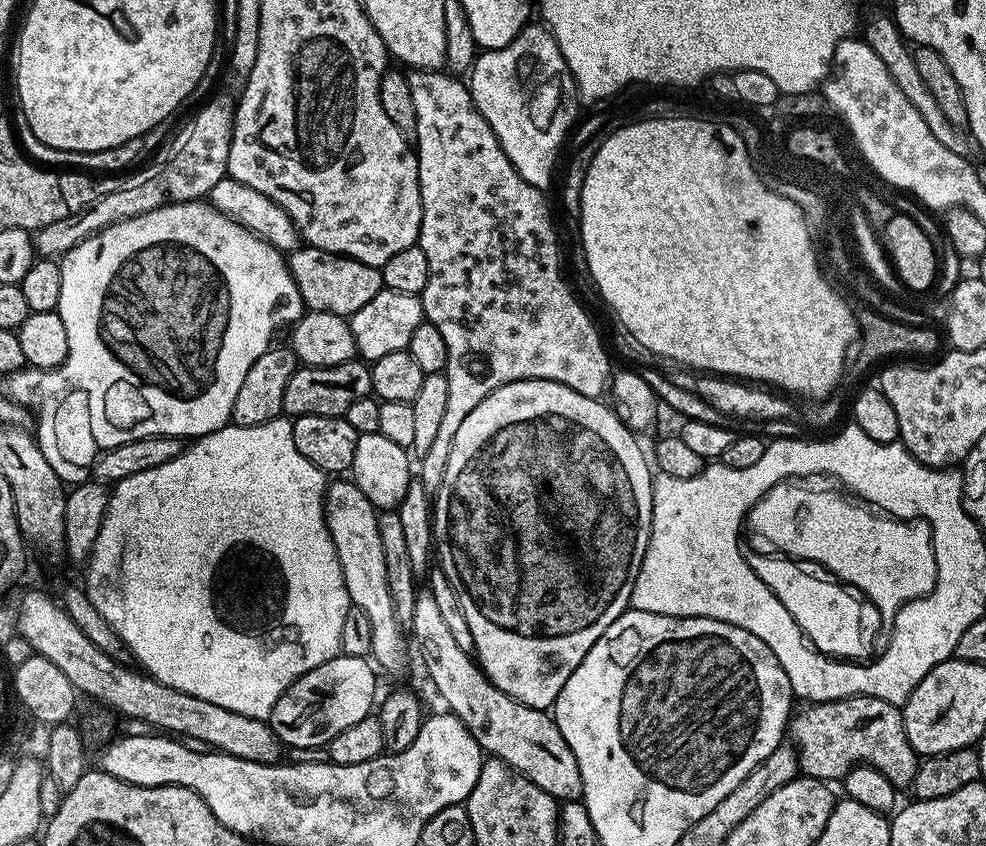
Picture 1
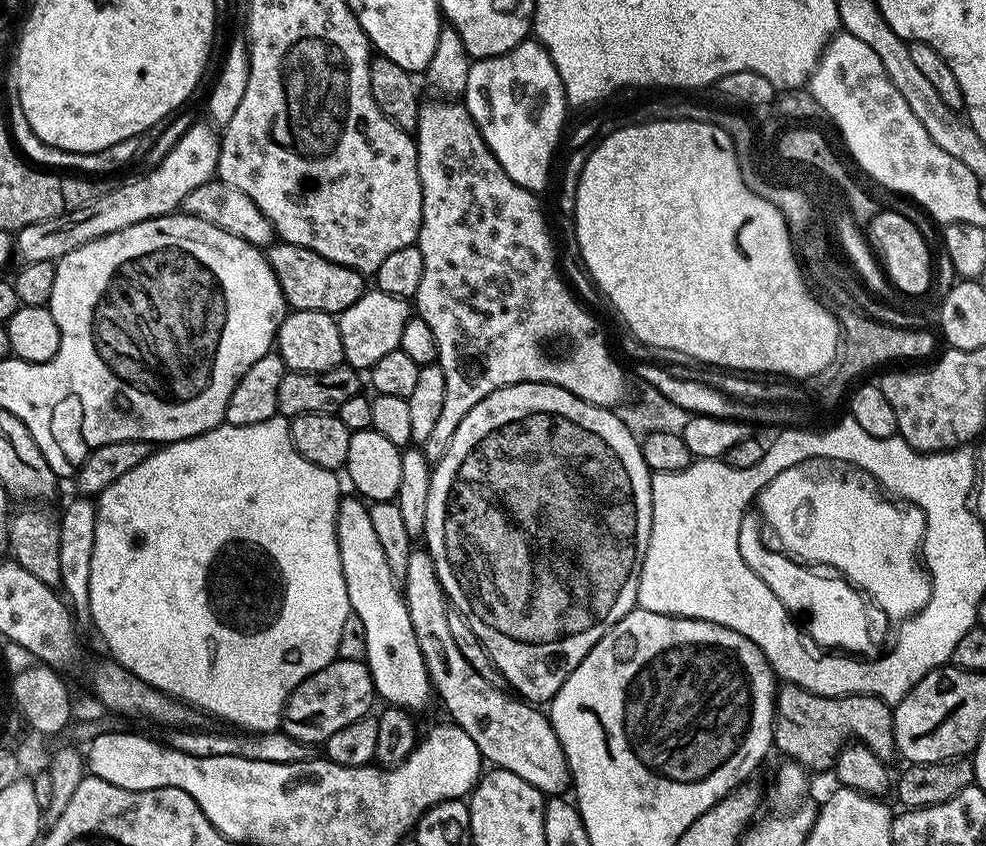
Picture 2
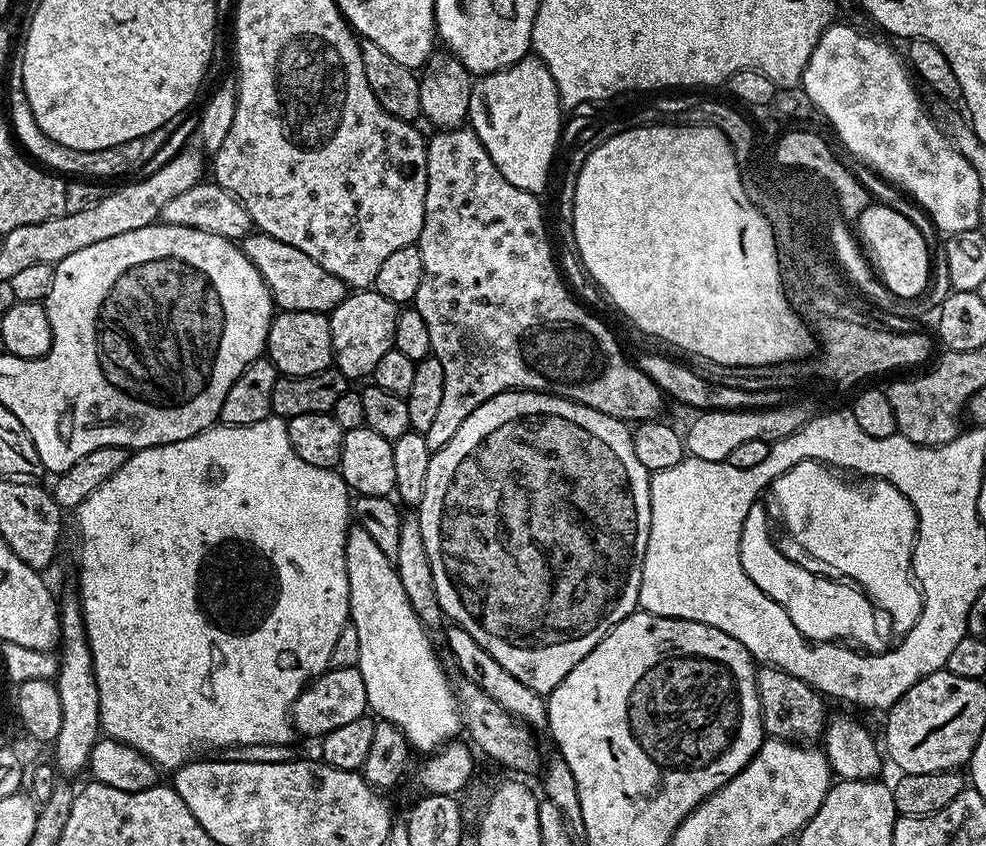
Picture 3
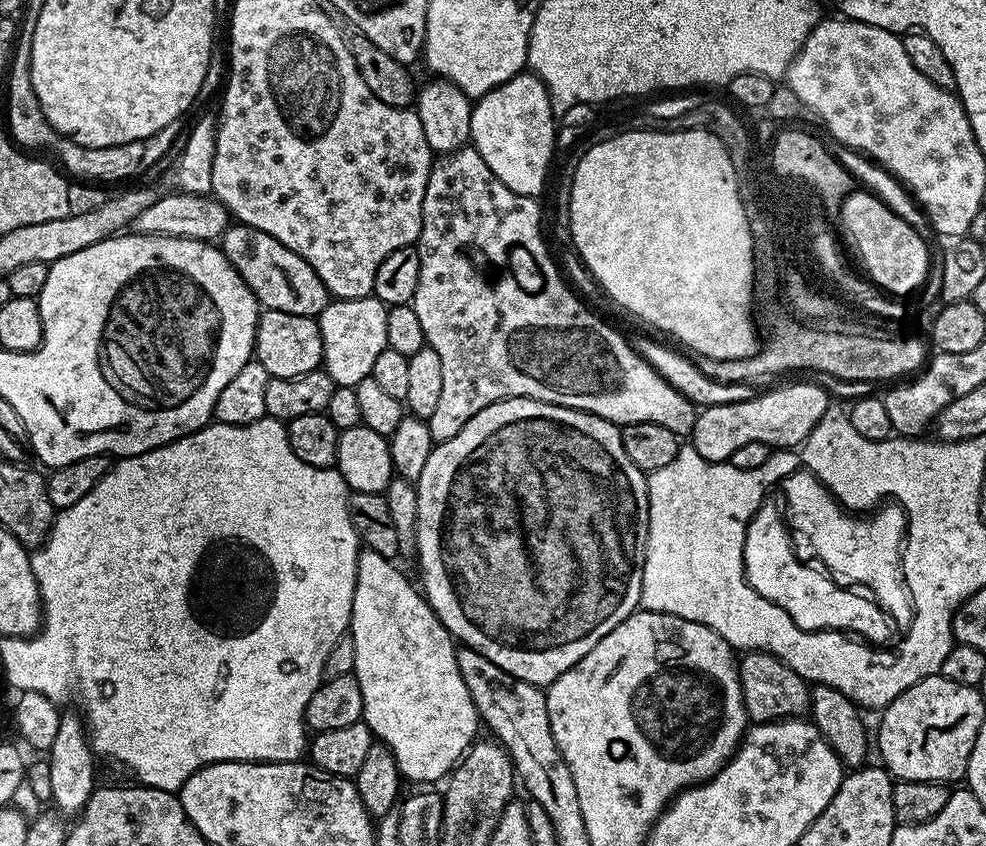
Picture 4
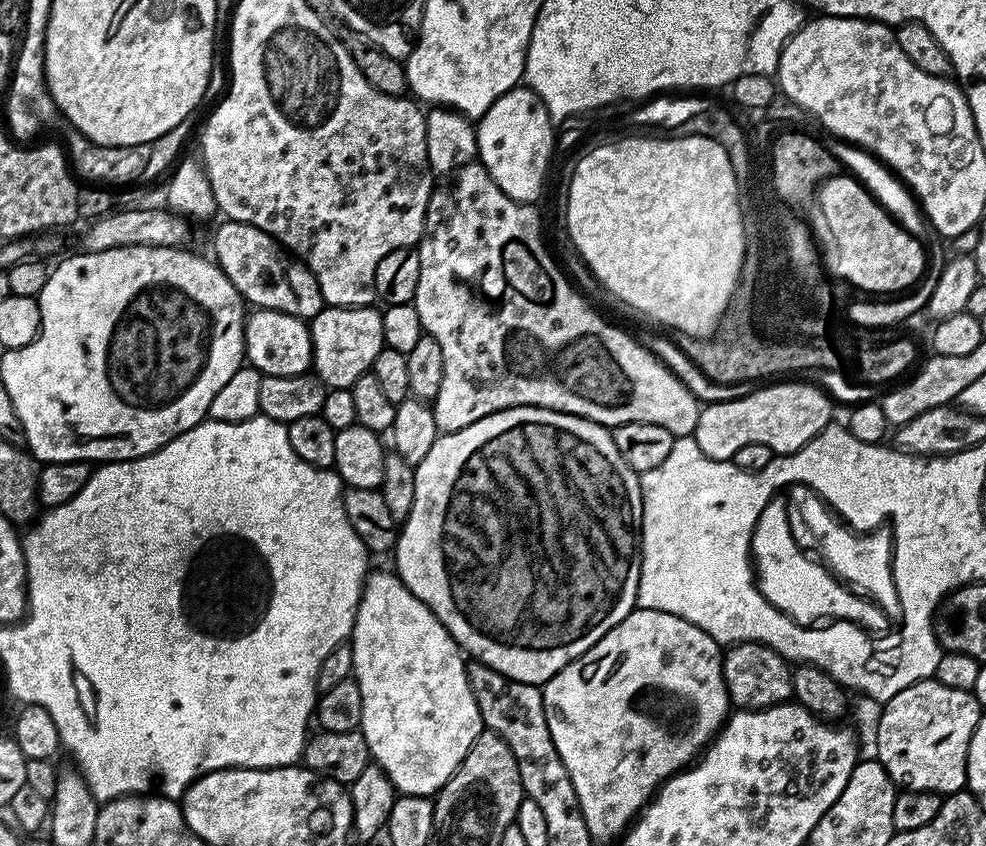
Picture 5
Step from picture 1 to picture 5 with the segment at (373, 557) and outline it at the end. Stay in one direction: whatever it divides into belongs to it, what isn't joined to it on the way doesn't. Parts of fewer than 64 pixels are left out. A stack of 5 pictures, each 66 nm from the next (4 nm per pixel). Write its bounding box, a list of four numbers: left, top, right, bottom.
[350,570,485,797]

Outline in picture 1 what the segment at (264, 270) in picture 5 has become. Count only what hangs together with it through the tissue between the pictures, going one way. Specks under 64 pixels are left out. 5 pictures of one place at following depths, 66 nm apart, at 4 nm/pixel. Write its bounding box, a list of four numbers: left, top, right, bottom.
[286,246,384,318]

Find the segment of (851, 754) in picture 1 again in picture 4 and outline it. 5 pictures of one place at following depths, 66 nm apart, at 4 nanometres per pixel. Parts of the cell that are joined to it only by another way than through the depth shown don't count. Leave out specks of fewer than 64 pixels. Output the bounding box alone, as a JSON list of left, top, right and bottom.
[739,650,812,724]

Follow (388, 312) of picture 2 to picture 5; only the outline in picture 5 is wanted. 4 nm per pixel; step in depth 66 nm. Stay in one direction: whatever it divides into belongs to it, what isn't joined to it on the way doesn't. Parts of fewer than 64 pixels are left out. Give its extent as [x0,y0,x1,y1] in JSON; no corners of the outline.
[310,306,385,389]

